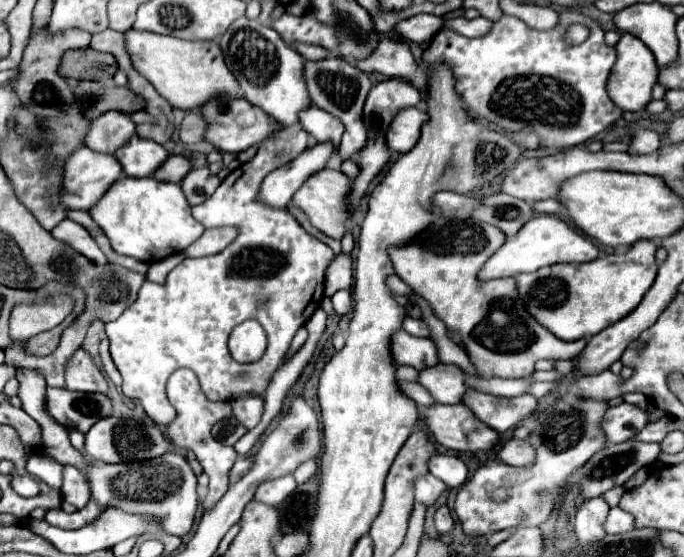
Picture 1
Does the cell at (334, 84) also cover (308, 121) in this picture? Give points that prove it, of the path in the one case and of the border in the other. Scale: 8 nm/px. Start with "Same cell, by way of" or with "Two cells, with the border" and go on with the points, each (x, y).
Two cells, with the border (312, 103), (317, 108), (331, 113), (344, 124), (345, 131), (342, 135), (340, 146), (336, 151)

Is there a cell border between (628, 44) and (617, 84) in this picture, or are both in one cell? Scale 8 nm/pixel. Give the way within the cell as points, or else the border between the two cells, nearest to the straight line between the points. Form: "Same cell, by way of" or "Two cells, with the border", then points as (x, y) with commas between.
Same cell, by way of (622, 65)

